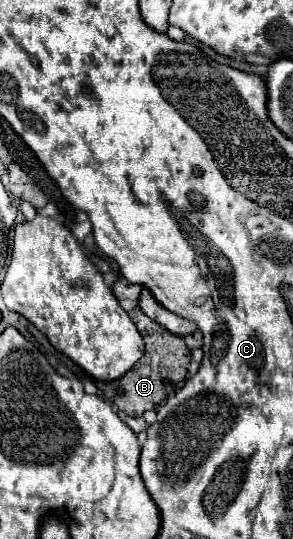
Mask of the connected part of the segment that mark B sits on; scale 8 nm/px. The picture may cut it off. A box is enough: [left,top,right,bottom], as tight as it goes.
[110,308,190,416]

